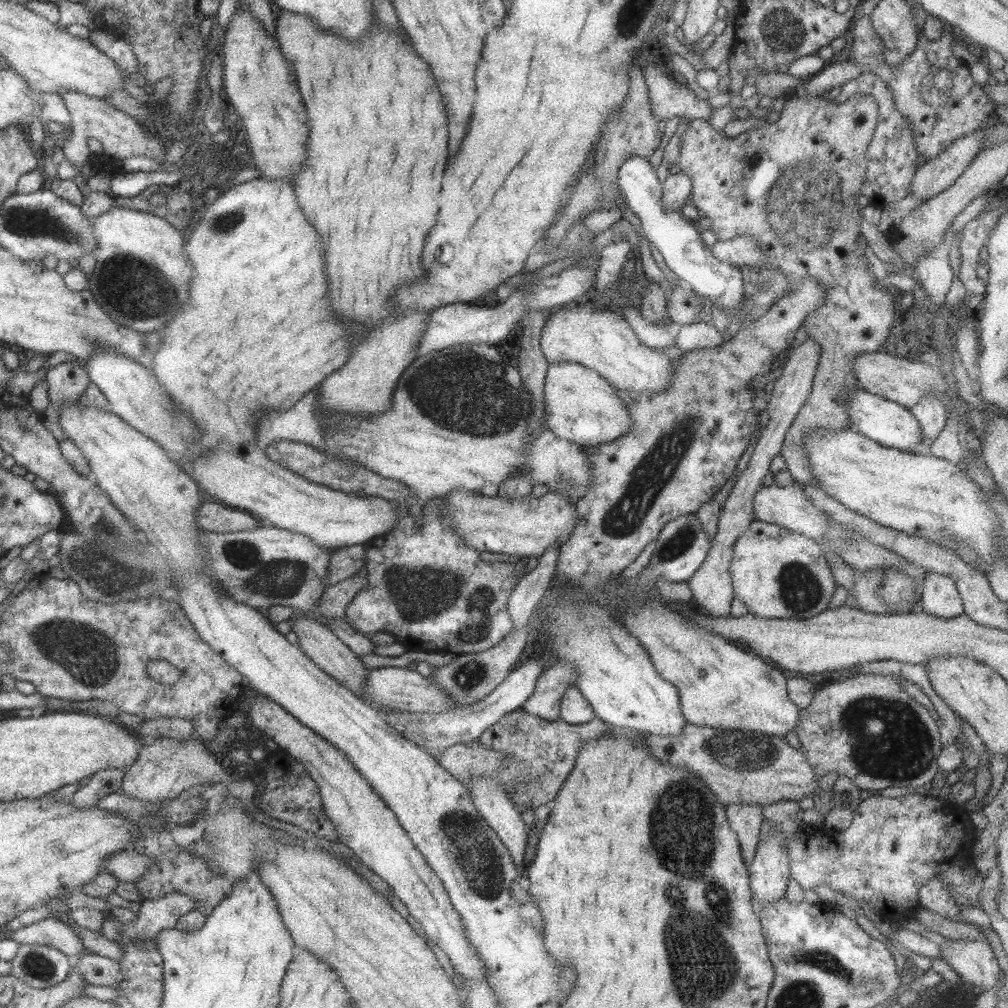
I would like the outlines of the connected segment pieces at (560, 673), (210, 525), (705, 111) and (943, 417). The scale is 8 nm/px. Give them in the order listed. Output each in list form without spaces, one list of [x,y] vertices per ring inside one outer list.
[[[564,661],[544,670],[534,684],[534,692],[523,705],[524,712],[550,721],[560,719],[562,696],[568,691],[568,686],[576,686],[574,672],[574,665]]]
[[[203,502],[198,509],[198,526],[208,532],[227,533],[256,529],[261,524],[245,510]]]
[[[665,64],[645,66],[642,72],[649,89],[650,109],[658,119],[666,121],[673,116],[684,116],[708,120],[712,116],[715,108],[708,100],[696,97],[694,91],[676,82]]]
[[[924,394],[912,408],[910,412],[914,414],[920,424],[920,433],[922,434],[925,448],[932,444],[940,435],[940,432],[946,427],[948,420],[947,409],[942,404],[942,400],[934,394]]]

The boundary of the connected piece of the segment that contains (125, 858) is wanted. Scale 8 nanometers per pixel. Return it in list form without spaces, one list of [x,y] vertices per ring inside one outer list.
[[[132,848],[120,849],[114,855],[108,855],[104,871],[112,874],[117,880],[135,883],[148,871],[152,858],[139,854]]]

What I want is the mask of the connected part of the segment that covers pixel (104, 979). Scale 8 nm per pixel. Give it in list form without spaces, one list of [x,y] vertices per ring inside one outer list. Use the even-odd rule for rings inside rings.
[[[87,949],[72,962],[88,985],[117,987],[125,979],[118,961]]]

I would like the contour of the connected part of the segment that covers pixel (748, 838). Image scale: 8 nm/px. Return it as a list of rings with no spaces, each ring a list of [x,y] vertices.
[[[738,801],[726,805],[726,814],[731,828],[737,834],[744,863],[746,866],[750,866],[761,836],[762,821],[765,819],[763,806]]]

